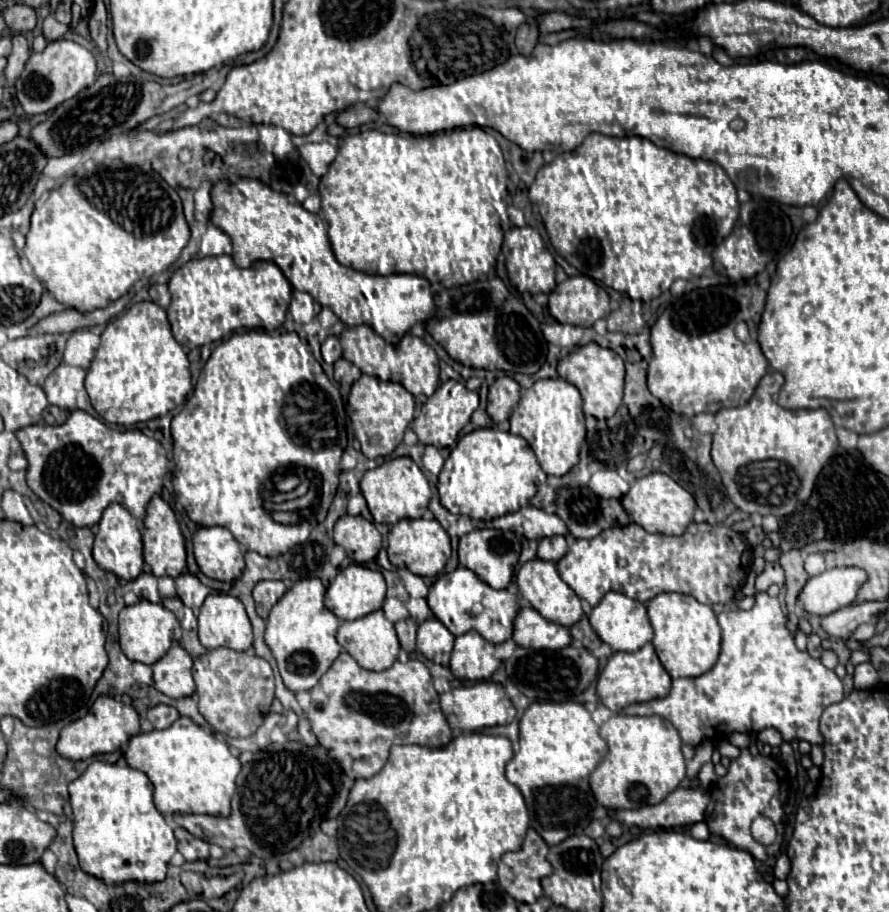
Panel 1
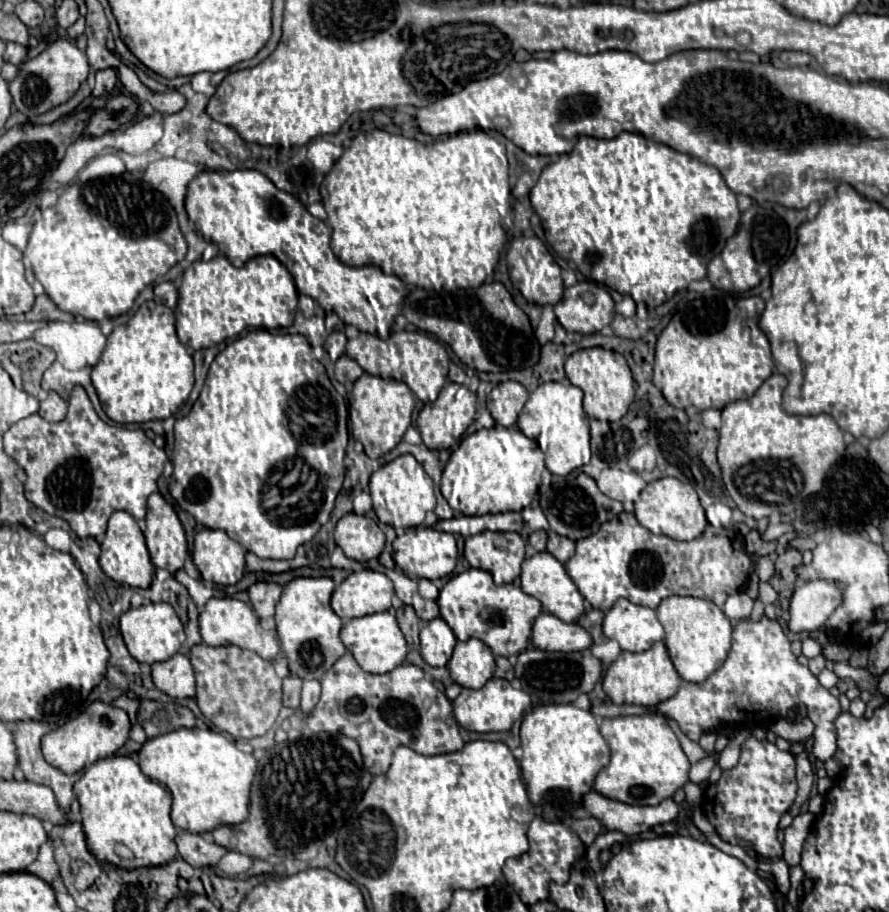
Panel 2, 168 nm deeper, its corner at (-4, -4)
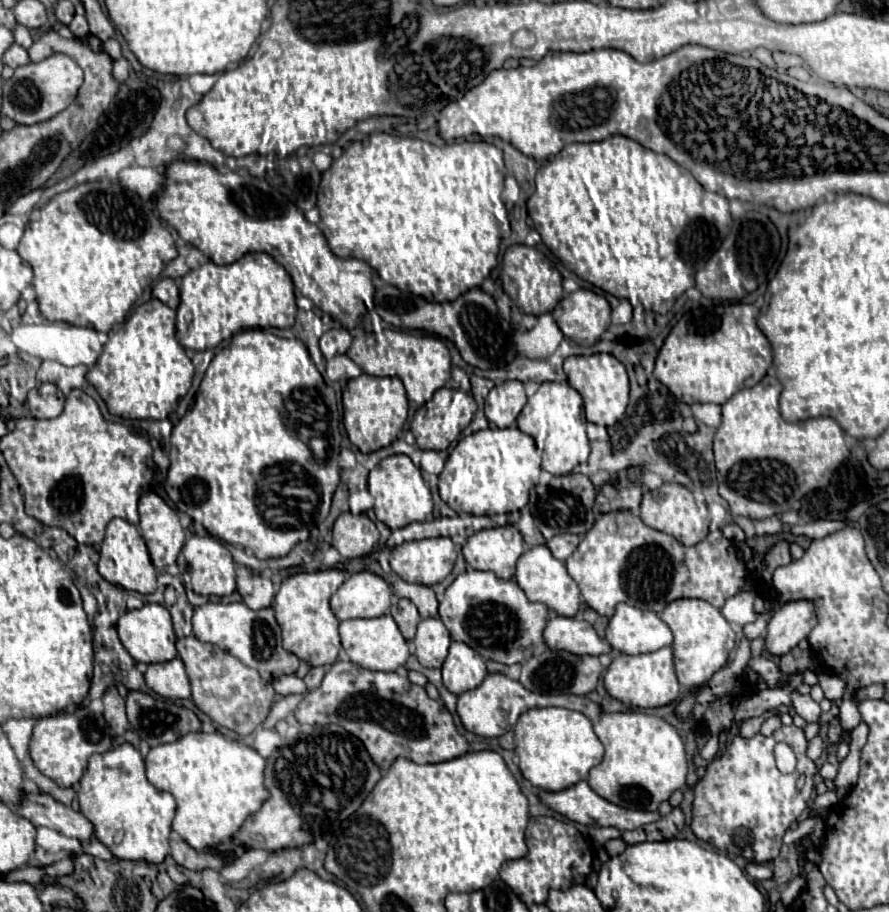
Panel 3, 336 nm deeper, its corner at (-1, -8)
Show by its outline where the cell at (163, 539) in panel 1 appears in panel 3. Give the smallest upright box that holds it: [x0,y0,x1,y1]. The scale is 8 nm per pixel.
[139,492,185,570]

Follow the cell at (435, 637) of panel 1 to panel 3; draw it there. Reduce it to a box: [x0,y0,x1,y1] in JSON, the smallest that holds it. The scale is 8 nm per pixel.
[413,618,451,668]

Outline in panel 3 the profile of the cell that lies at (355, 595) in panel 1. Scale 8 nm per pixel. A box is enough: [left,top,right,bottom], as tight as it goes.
[331,570,389,620]

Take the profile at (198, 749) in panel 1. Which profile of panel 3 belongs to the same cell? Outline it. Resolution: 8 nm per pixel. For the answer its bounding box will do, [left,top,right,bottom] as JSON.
[145,732,269,850]

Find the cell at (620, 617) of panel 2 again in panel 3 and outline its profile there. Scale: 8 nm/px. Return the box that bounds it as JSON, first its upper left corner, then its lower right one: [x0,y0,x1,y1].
[605,604,673,654]

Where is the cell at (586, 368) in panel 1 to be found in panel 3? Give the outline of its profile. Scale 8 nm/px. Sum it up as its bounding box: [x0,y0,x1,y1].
[563,354,629,426]

